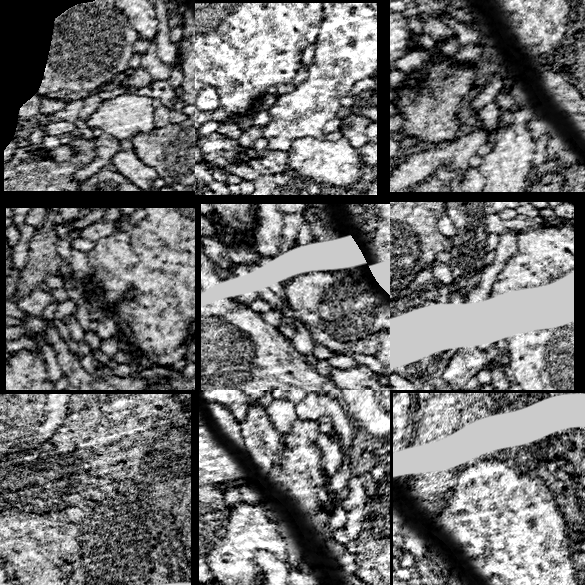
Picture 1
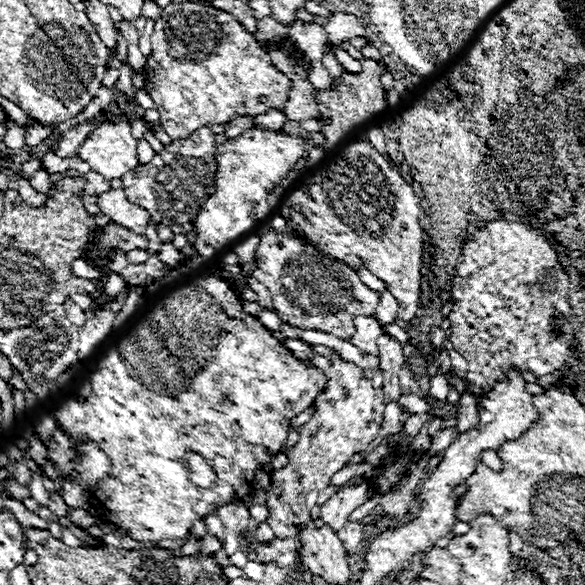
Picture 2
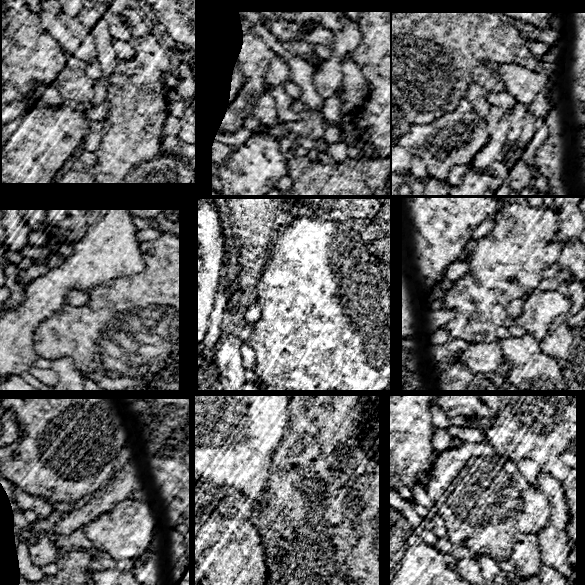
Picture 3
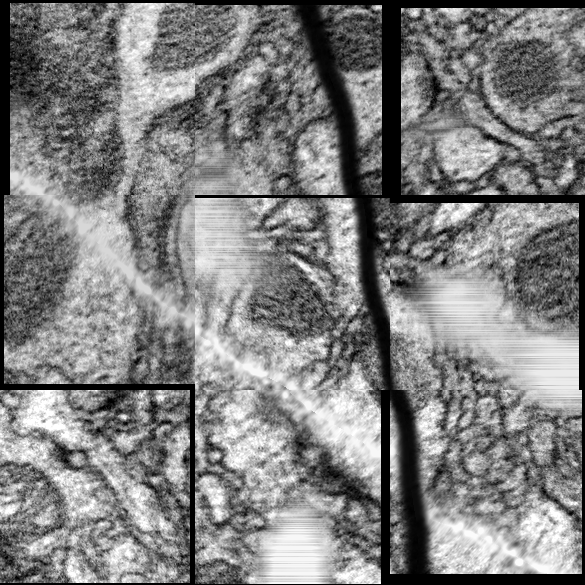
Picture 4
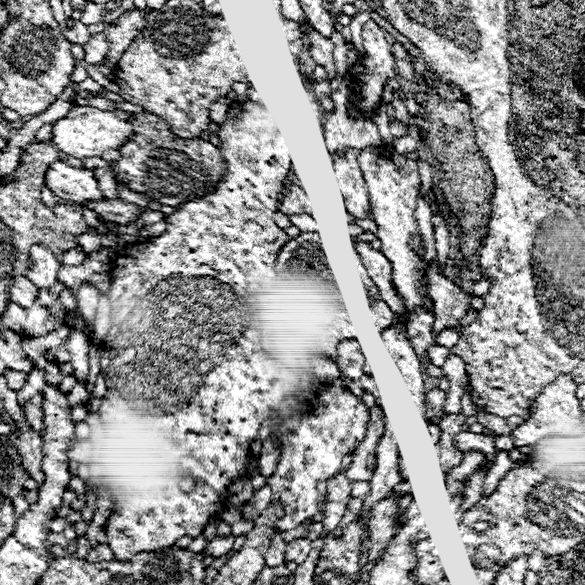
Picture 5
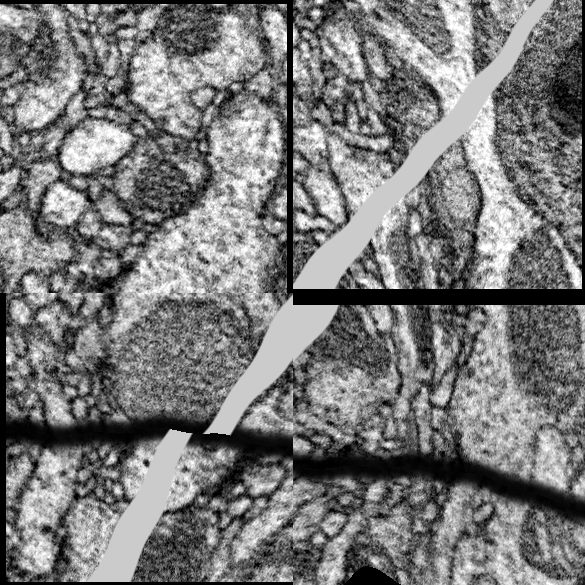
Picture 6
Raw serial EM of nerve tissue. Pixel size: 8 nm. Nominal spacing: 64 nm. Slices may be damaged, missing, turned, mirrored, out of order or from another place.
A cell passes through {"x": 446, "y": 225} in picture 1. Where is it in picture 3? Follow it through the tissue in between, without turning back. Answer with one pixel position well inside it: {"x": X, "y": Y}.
{"x": 529, "y": 83}

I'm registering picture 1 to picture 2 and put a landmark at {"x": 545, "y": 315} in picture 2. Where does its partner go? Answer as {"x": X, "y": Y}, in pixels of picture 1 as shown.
{"x": 552, "y": 565}

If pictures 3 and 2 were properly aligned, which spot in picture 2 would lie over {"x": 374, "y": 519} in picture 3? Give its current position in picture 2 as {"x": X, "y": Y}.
{"x": 583, "y": 121}

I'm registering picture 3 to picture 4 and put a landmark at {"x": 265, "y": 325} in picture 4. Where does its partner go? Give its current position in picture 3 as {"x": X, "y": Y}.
{"x": 514, "y": 517}

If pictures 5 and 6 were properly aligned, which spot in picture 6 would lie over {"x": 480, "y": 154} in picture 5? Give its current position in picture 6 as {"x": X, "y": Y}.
{"x": 467, "y": 169}

